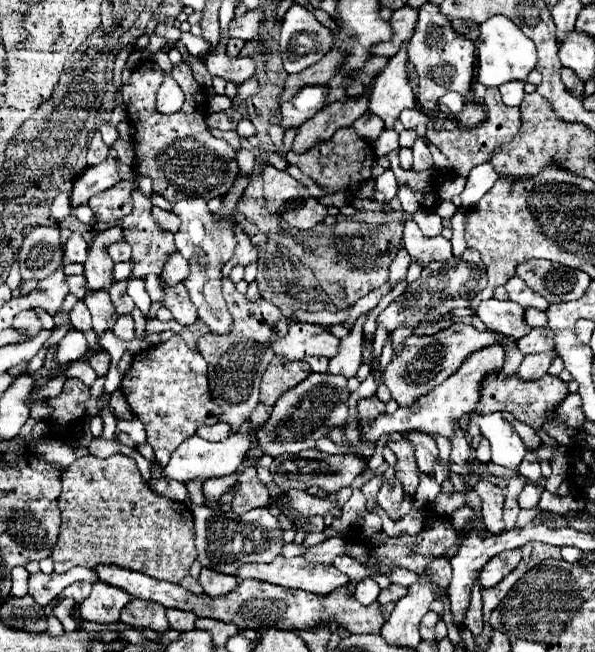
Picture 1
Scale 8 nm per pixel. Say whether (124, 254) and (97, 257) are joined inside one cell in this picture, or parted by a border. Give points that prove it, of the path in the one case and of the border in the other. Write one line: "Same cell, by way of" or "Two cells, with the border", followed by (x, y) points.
Two cells, with the border (115, 263), (112, 260), (112, 258), (110, 258), (107, 249), (113, 243), (119, 242), (123, 239)

